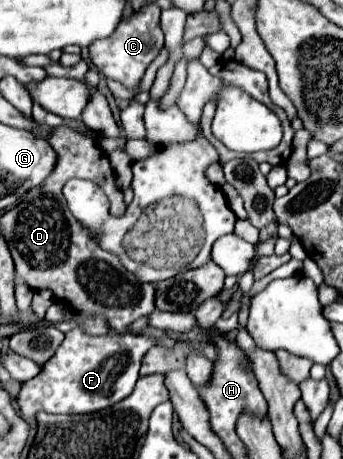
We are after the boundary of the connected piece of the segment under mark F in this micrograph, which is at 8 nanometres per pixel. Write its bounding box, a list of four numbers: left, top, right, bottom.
[17,327,157,419]

